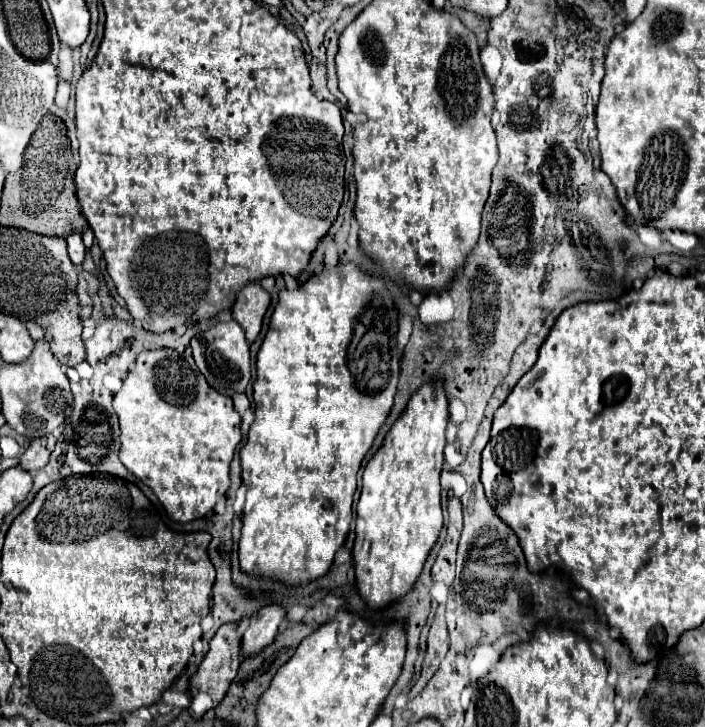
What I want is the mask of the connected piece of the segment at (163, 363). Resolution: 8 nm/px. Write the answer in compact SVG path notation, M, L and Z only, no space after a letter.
M145 350L137 356L137 364L125 378L123 388L115 394L113 408L119 416L119 458L125 468L153 490L175 522L185 524L207 516L229 490L229 464L241 442L241 416L233 408L233 400L207 384L191 354L185 358L183 354L169 354L165 350Z

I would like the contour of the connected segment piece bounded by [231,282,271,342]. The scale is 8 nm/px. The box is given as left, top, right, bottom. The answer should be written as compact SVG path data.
M257 282L247 284L237 294L237 300L231 308L231 314L243 326L247 342L253 342L257 338L257 334L261 332L263 316L269 308L269 302L271 302L271 296Z

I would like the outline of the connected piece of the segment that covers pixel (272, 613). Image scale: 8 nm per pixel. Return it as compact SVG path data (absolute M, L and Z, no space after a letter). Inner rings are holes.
M275 604L265 606L255 616L251 616L251 622L241 638L243 656L251 658L251 656L259 654L261 648L271 644L283 622L285 622L285 612Z

